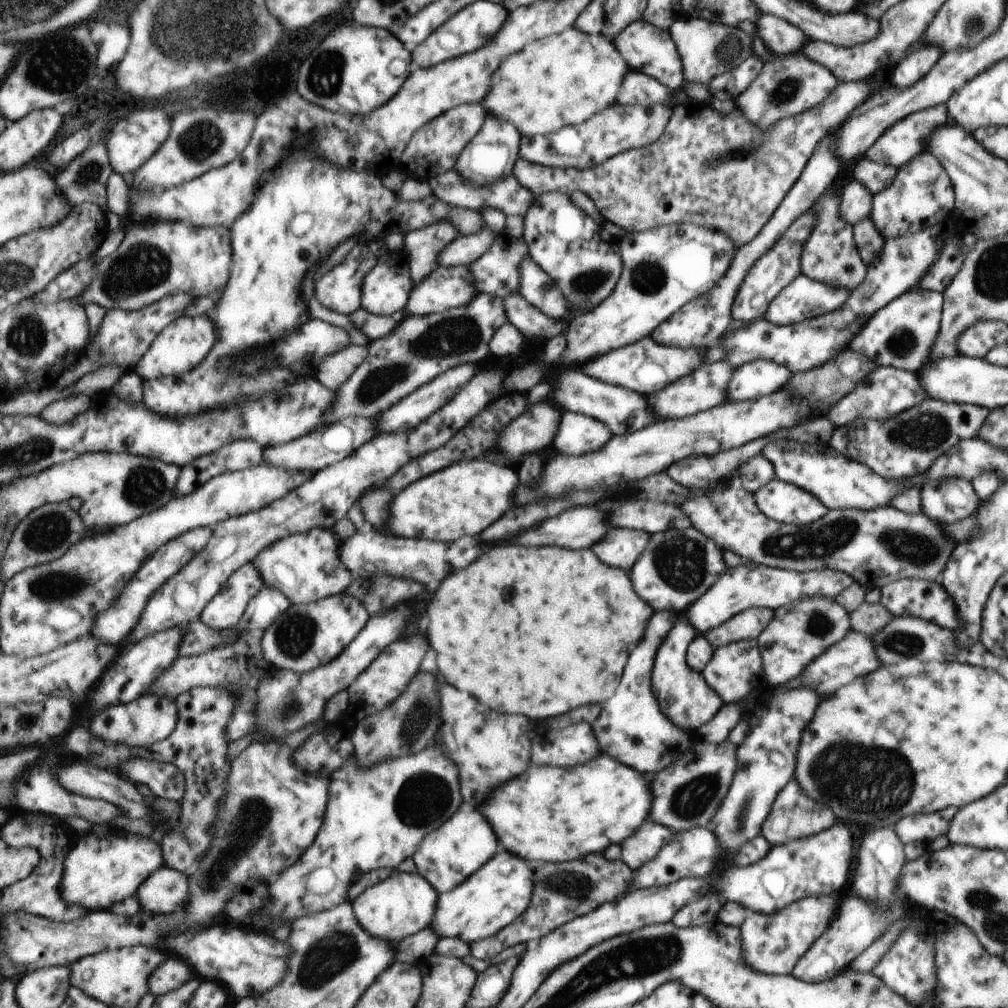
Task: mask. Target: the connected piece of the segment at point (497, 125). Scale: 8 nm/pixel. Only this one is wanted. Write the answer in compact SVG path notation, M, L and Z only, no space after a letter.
M487 115L478 130L477 136L465 146L458 157L454 170L462 176L466 183L474 183L476 187L488 187L492 182L512 174L518 158L518 146L522 135L510 122Z

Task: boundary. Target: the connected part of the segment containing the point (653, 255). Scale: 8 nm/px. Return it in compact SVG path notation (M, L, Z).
M679 223L644 231L627 233L618 239L623 262L621 274L611 294L599 305L591 310L581 313L579 318L567 319L567 346L561 354L561 364L573 366L583 364L595 356L610 353L611 350L633 344L642 338L648 337L649 333L671 314L675 313L694 298L701 297L714 284L724 276L736 253L736 248L729 238L721 231L713 230L711 227L697 226L695 223Z

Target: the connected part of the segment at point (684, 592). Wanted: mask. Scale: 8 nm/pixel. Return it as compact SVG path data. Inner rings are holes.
M693 527L652 533L649 544L629 570L631 582L635 582L639 598L656 611L674 611L676 614L682 614L721 573L727 570L722 551L710 538Z

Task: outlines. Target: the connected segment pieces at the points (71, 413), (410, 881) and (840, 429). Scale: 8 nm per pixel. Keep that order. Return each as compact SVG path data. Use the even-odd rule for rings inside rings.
M80 393L77 396L71 395L71 398L67 397L48 404L41 416L48 423L65 426L65 424L70 424L71 421L85 413L90 406L89 395Z
M399 873L397 876L391 874L387 878L362 890L359 896L352 900L352 905L354 906L354 913L364 931L375 938L397 943L401 942L402 938L409 937L429 926L431 920L433 920L437 898L438 892L419 873Z
M923 399L918 405L885 420L853 419L833 429L828 442L839 454L868 466L884 479L910 479L923 474L934 460L959 441L977 437L989 411L975 405Z

